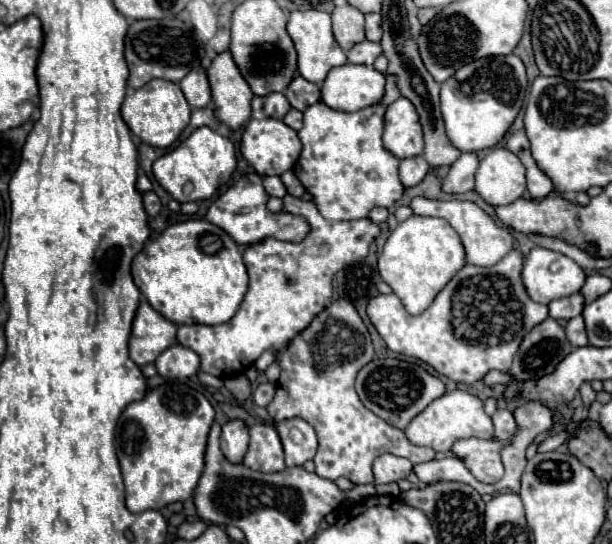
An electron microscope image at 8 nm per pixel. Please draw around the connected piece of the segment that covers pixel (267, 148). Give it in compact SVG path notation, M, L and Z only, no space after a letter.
M264 118L264 120L250 120L248 126L244 128L242 134L242 156L248 160L248 164L254 166L254 170L260 176L274 176L274 174L284 174L286 170L292 170L300 150L302 150L302 142L296 134L296 130L292 130L290 126L286 126L282 120L274 120L274 118Z

